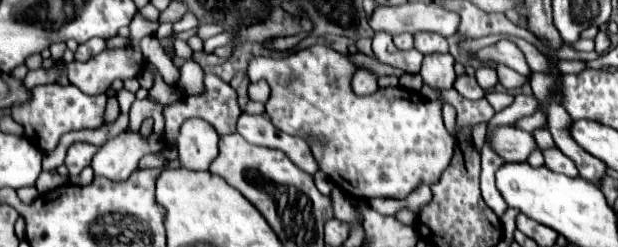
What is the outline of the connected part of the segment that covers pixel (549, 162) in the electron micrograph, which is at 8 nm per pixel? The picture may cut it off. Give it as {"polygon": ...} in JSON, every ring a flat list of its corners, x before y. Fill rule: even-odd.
{"polygon":[[549,148,549,150,543,150,543,156,545,156,545,166,553,172,561,172,569,178,577,178,577,166,571,158,567,158,559,148]]}

